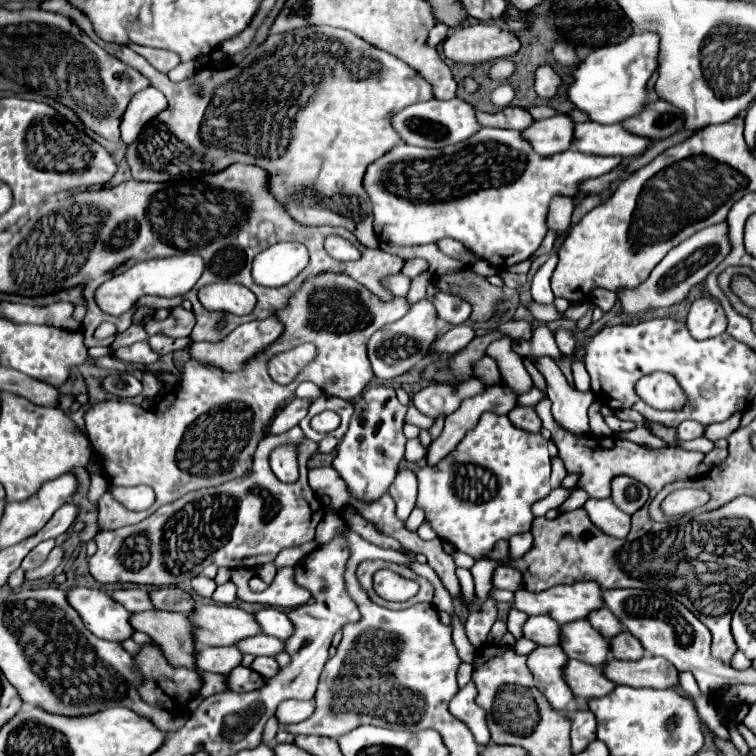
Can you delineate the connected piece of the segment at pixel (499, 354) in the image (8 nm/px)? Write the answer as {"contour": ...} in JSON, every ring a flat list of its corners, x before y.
{"contour":[[504,336,496,342,492,342,486,350,486,354,490,358,496,360,498,364,498,370,502,374,502,380,504,384,514,392,514,394,524,394,528,392,534,384,532,384,532,378,524,366,524,358,518,356,514,350,512,350,512,338]]}

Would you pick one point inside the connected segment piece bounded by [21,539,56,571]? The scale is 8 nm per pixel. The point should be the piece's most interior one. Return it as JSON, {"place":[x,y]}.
{"place":[37,555]}

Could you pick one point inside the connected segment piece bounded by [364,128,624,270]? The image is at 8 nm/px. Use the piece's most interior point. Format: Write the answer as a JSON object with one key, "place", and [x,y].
{"place":[493,192]}

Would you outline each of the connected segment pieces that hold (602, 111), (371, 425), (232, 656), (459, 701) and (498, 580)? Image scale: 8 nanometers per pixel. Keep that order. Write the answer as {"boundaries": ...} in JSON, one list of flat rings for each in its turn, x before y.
{"boundaries":[[[636,32,628,40,612,46,604,46,588,54,588,58,574,70,574,82,568,88,570,102,588,112,594,122,616,124,630,116,640,114,656,92,648,88,658,64,658,36]],[[372,386,364,390,362,396,354,402,350,428,346,436,340,440,336,456,332,460,332,468,344,480,346,490,352,498,372,504,388,492,388,486,392,484,398,472,398,464,404,458,404,444,406,444,406,436,402,434,404,416,406,406,398,402,394,388]],[[228,646,228,648,200,648,200,652,196,652,196,660,200,664,200,668,208,670,208,672,218,672,218,674,230,674,236,666,242,664,242,652,236,646]],[[470,682,468,686,464,686,450,702,450,712,460,718,474,734,474,740,480,748,486,748,490,744,490,736,488,736,488,726,484,724,484,712,480,712,480,708,474,702,476,698,476,686]],[[502,566,494,574,494,588,504,588,504,590,520,590,522,588,522,572,512,566]]]}

